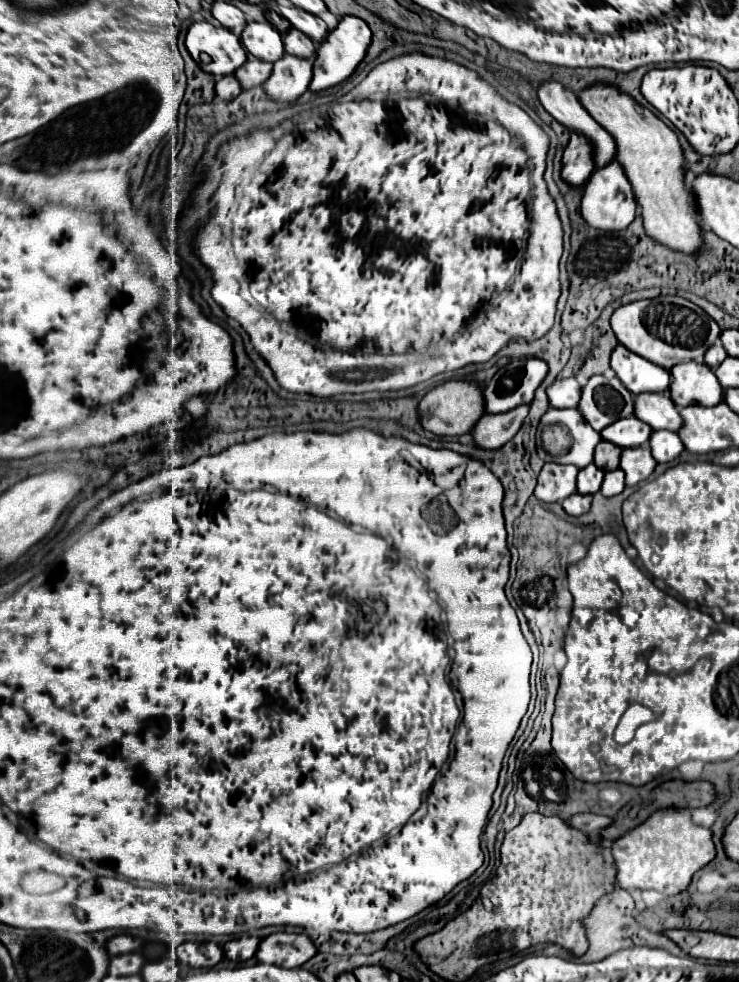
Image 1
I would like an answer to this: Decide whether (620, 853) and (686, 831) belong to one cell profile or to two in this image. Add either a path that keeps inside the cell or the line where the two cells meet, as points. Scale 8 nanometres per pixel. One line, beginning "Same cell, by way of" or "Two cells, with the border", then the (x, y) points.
Same cell, by way of (655, 846)

